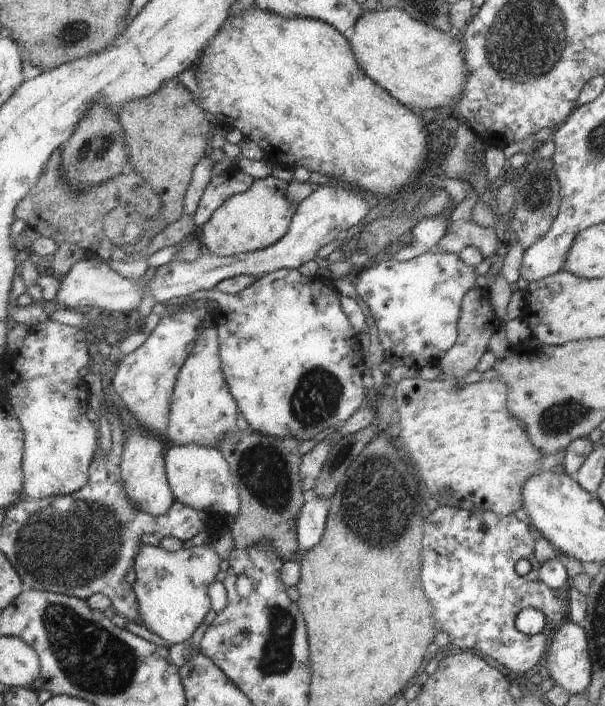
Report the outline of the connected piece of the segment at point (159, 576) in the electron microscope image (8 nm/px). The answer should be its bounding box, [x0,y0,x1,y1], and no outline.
[132,544,220,644]

